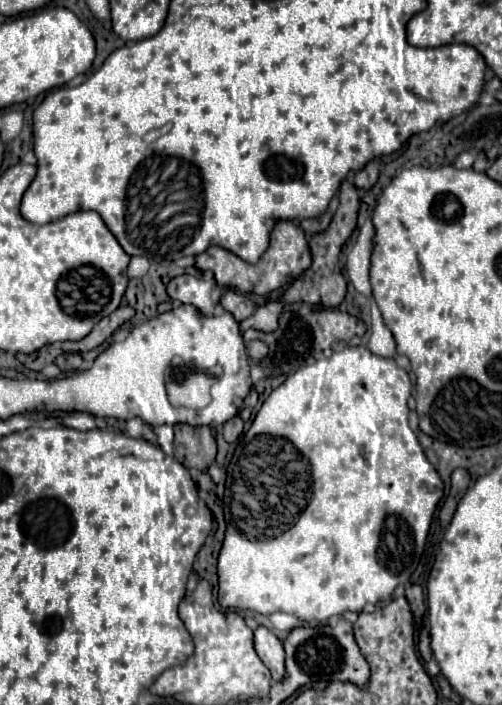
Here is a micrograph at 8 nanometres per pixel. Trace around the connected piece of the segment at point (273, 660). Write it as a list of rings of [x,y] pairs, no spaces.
[[[259,626],[255,630],[255,650],[263,664],[269,668],[273,684],[285,678],[285,650],[281,640],[271,634],[267,628]]]

